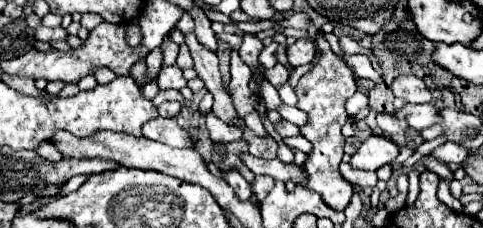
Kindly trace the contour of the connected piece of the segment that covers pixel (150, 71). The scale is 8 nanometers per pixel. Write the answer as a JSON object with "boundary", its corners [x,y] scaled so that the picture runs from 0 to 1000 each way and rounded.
{"boundary":[[[317,215],[304,241],[304,346],[325,338],[329,311],[333,311],[333,215]]]}

